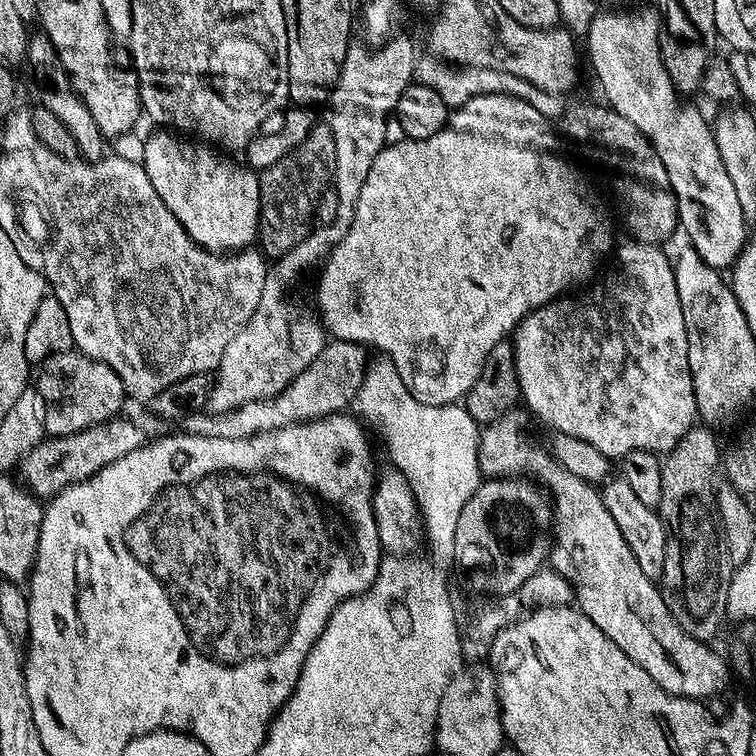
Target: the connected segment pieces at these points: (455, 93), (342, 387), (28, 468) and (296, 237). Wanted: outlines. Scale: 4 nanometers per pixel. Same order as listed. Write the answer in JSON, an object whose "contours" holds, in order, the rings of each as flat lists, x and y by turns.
{"contours":[[[433,56,421,57,417,61,415,79,417,83,428,85,432,90,437,90,442,100,452,110,464,105,470,98,494,93,526,101,534,107,534,110,538,110,540,114,549,118,559,117,564,108,563,102,560,102,561,97,557,93,543,91,516,75,506,74,505,71,500,70,490,70,489,67,455,66]],[[333,339,325,343,322,354,318,354,318,358,314,358,314,362,299,372,290,386,286,386,286,390,282,390,275,398,245,400,244,405,229,412,195,412,183,420,183,431,189,436,247,440,260,432,272,432,275,428,309,424,324,416,335,416,351,405,352,399,358,394,358,386,362,386,362,378,368,372,369,363,370,352,365,345]],[[113,418,104,424,95,424,69,436,44,439,34,450,30,450,30,454,26,454,26,458,18,465,23,483,36,496,51,498,58,495,62,489,69,488,71,484,90,479,106,466,118,462,118,458,126,458,126,454,141,448,149,436,138,421,124,419]],[[316,122,302,144,296,149,290,150,272,166,261,171,260,177,260,227,258,229,258,248,269,261,282,258,289,250,294,250,302,238,313,231,316,204,320,201,320,195,329,187,332,179,332,167,334,166,334,134,332,127,326,122]]]}

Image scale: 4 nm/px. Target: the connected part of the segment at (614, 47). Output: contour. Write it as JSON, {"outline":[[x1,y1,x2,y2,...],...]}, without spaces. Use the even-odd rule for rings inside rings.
{"outline":[[655,11,652,12,604,12,601,16,600,13,593,15,586,33,586,60,587,63,588,60,592,63,592,68,596,71,596,80,604,91,603,99,607,107,622,114,626,122,634,122,634,126,638,126,638,130,652,144,658,158,662,158,662,166,666,166,670,186,676,195,680,215,679,227,688,235,687,243,698,246,699,251,704,254,708,254,712,248,712,256,707,257,708,265,717,270,724,270,735,264,736,257,744,248,746,223,743,220,741,205,738,203,737,191,734,190,722,164,709,117,704,117,694,105,683,104,681,94,671,82,670,74,664,65,662,38,660,42,662,20]]}

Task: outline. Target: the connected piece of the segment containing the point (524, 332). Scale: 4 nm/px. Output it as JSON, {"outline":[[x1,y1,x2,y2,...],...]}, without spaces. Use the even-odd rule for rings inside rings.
{"outline":[[627,242,615,249,616,261,612,269,605,274,604,280,608,284,601,286,597,292,584,292,581,296,565,295,563,298,551,300,528,313,511,333,510,339,514,350,516,376,520,380,520,395,522,404,533,417,536,416,544,424,552,427,553,433,570,434,574,438,582,438,582,442,590,442,590,446,602,450,610,458,619,458,630,454,630,450,646,450,657,454,671,452,684,435,697,423,696,395,694,382,690,374,690,358,688,357,688,339,686,338,686,322,682,318,682,302,678,302,678,286,672,269,673,261,667,256,659,244,642,244]]}

